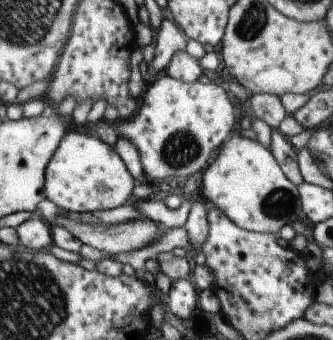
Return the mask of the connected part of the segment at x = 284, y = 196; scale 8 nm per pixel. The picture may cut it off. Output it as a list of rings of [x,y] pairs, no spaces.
[[[236,125],[201,171],[198,189],[204,201],[215,205],[234,225],[254,233],[270,233],[277,237],[280,227],[292,225],[294,221],[300,221],[306,229],[313,227],[313,223],[302,213],[297,186],[292,185],[282,175],[274,156],[266,147],[260,145],[256,140],[242,137],[240,130],[242,130],[241,125]]]

